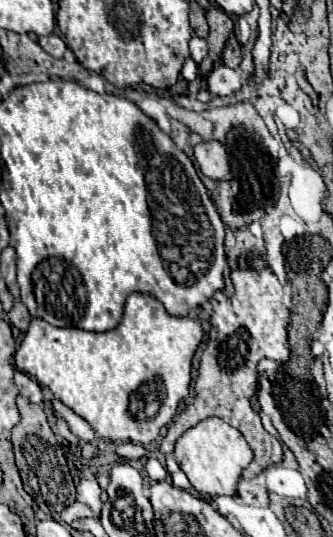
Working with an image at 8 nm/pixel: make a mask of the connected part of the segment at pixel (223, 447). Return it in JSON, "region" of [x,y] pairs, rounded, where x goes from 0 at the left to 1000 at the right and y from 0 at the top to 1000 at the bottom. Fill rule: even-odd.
{"region":[[[631,775],[631,778],[601,782],[583,797],[565,797],[535,816],[517,849],[535,860],[541,875],[565,886],[571,901],[601,920],[613,920],[613,924],[619,920],[625,924],[661,924],[661,920],[697,924],[697,920],[709,920],[709,901],[715,901],[721,879],[751,864],[763,845],[709,797],[697,797],[691,790],[679,790],[661,778]]]}

